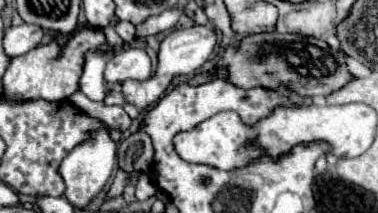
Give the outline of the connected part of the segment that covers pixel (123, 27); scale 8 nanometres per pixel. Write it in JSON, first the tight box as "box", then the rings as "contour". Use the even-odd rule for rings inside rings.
{"box":[114,20,146,48],"contour":[[[116,20],[114,24],[114,30],[118,32],[118,36],[122,40],[126,40],[130,46],[138,46],[138,48],[146,48],[146,42],[144,40],[138,40],[134,38],[134,24],[130,22],[124,22],[124,20]]]}

